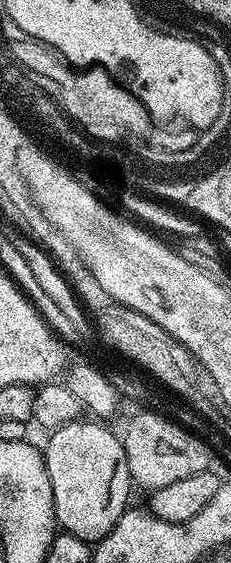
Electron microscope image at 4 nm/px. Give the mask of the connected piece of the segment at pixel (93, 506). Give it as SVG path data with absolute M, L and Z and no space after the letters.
M71 421L49 432L44 456L54 498L54 517L63 532L94 545L128 510L132 480L121 438L101 422Z

